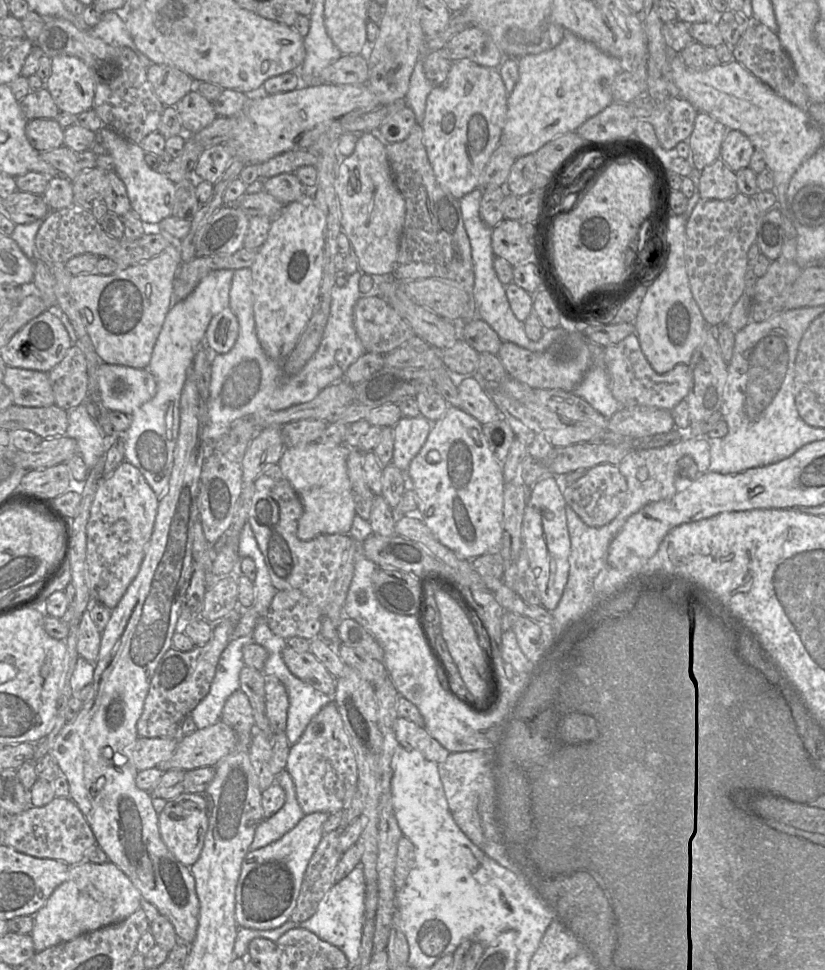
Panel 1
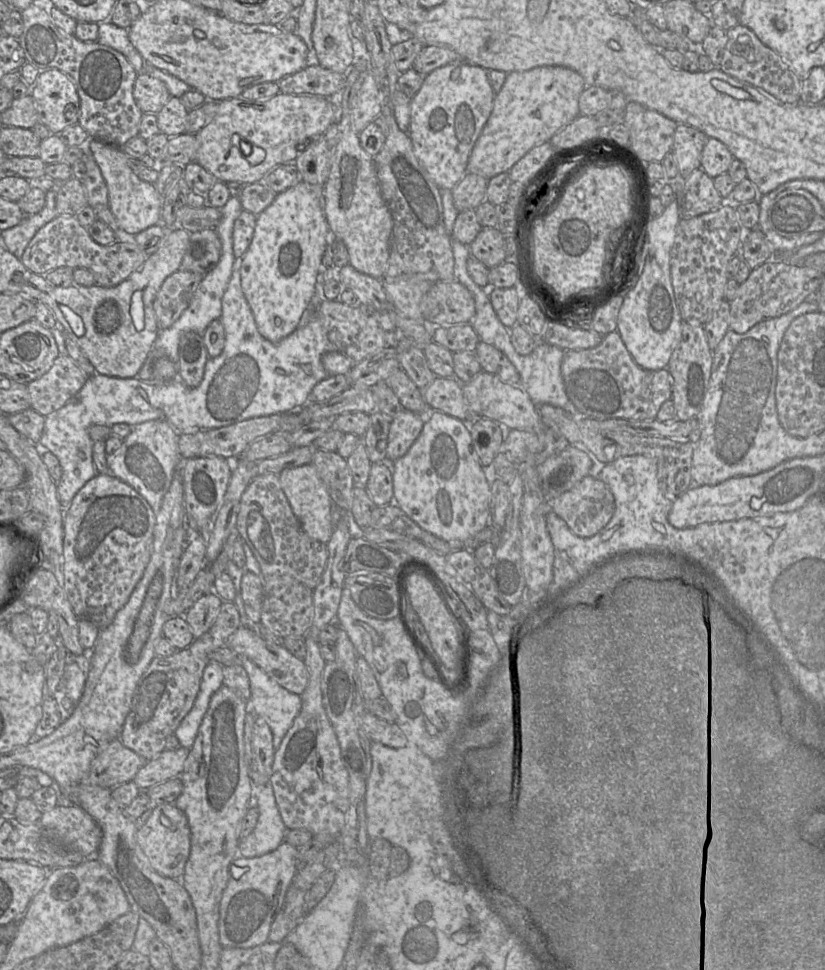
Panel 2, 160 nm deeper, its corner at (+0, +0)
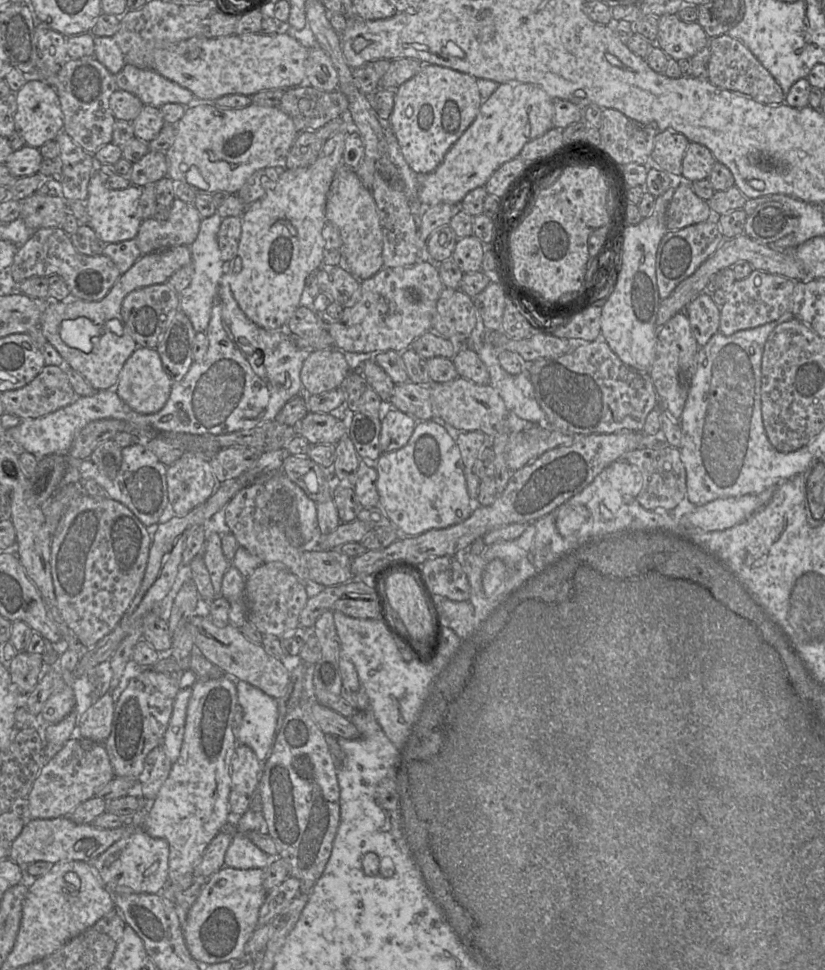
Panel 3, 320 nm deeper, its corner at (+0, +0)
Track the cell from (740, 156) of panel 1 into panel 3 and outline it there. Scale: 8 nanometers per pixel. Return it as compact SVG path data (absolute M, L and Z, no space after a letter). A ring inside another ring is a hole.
M690 142L683 157L681 178L689 181L708 178L716 162L710 149L700 143Z

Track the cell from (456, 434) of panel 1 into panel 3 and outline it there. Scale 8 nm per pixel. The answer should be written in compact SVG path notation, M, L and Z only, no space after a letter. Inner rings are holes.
M439 419L417 422L407 444L389 453L382 453L376 461L379 507L404 536L417 536L430 530L444 529L466 520L475 508L468 495L465 468L460 450L445 424Z

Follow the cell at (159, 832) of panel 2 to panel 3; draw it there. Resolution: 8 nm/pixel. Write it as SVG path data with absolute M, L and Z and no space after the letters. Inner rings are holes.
M145 802L131 818L136 830L120 839L98 856L91 864L100 880L111 894L150 893L158 894L166 887L168 877L169 845L162 838L149 836L141 825L151 809L151 802Z

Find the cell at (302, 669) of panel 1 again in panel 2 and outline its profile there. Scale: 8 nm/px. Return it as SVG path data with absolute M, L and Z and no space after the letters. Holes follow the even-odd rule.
M240 626L229 637L227 646L251 660L286 690L301 695L307 687L308 671L304 661L284 647L265 641L253 630Z

